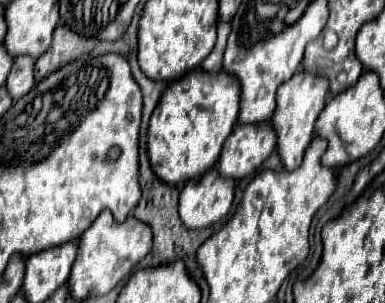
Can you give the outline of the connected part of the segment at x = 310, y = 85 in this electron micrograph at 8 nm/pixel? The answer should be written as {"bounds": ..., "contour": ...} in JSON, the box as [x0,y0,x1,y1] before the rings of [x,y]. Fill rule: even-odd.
{"bounds":[272,72,328,172],"contour":[[[298,72],[294,74],[288,82],[284,82],[278,92],[276,92],[276,110],[272,114],[272,128],[278,136],[278,154],[284,164],[284,168],[290,172],[294,170],[300,162],[302,156],[314,138],[314,124],[318,120],[318,114],[322,112],[324,104],[328,100],[328,82],[322,80],[320,76],[312,76],[308,72]]]}

